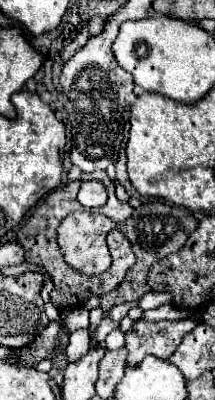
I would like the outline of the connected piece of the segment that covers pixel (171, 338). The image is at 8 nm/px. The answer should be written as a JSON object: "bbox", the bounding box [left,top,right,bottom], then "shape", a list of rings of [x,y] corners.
{"bbox":[126,320,196,366],"shape":[[[136,320],[132,330],[126,332],[126,350],[128,366],[136,366],[146,354],[168,360],[174,350],[180,346],[186,332],[196,326],[194,320],[176,320],[176,322],[146,322]]]}

